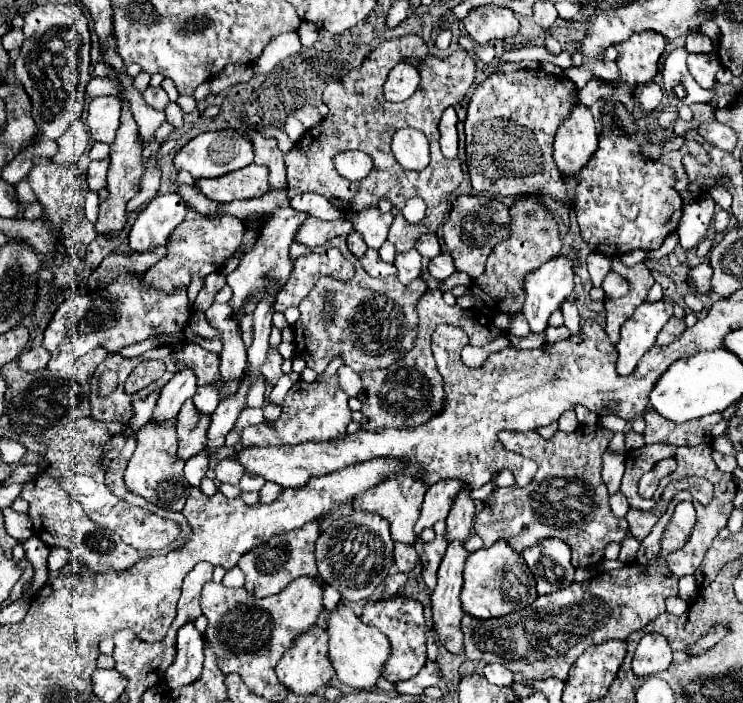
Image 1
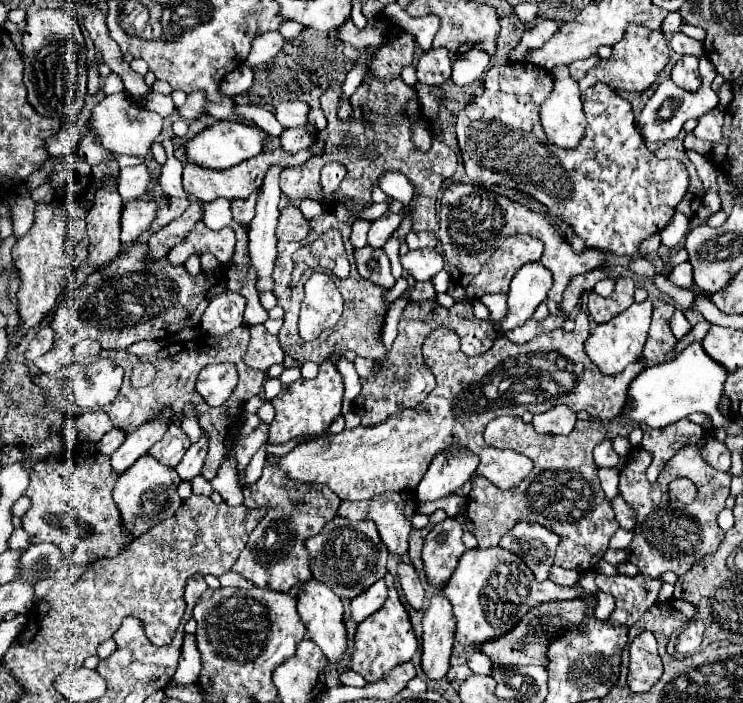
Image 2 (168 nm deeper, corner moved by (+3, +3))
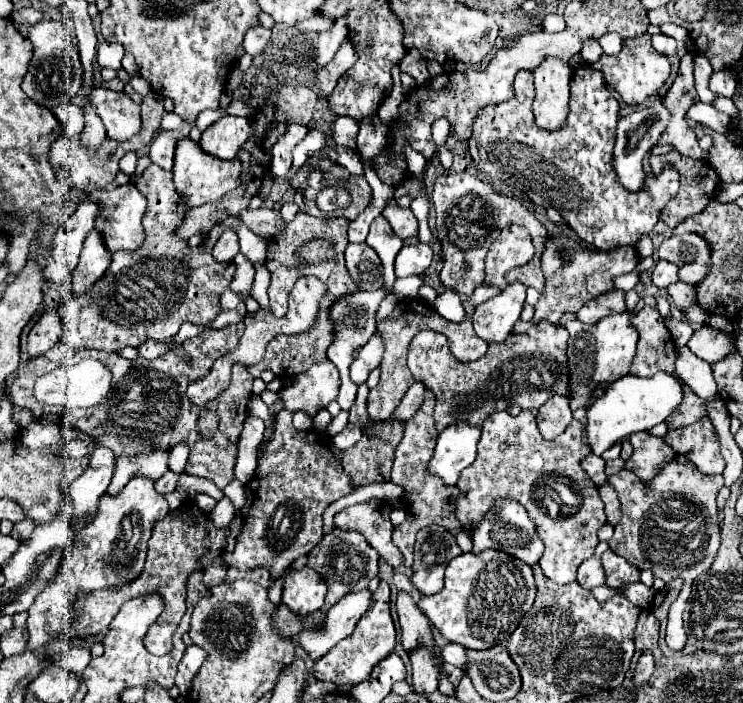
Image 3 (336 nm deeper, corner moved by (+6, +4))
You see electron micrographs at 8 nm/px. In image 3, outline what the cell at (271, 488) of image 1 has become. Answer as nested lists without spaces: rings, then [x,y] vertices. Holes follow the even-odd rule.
[[[280,410],[280,414],[276,416],[276,428],[270,440],[266,440],[262,446],[262,456],[258,460],[256,474],[244,486],[246,504],[240,510],[236,510],[236,516],[230,522],[230,530],[232,530],[232,538],[236,540],[236,546],[232,552],[224,554],[226,566],[236,570],[268,568],[272,574],[272,580],[278,580],[292,566],[296,558],[306,556],[324,534],[322,514],[328,508],[328,504],[352,492],[350,478],[344,474],[340,466],[342,462],[340,456],[342,452],[334,446],[328,434],[322,434],[316,430],[300,432],[292,426],[292,412]]]

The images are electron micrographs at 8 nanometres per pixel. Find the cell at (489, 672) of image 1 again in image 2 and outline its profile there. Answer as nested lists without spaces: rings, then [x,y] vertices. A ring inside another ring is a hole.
[[[473,651],[467,659],[467,665],[473,673],[479,673],[479,675],[491,675],[491,667],[493,667],[493,661],[483,653],[483,651]]]

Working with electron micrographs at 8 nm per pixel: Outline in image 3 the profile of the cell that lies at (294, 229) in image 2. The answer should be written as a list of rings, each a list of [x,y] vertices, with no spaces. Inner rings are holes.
[[[262,206],[258,210],[242,210],[240,218],[246,228],[250,228],[254,234],[260,234],[262,238],[274,238],[286,228],[278,208]]]

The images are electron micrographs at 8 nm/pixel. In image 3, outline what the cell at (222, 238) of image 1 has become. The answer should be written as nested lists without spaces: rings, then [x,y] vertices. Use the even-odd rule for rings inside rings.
[[[226,230],[214,246],[214,260],[216,262],[232,262],[232,258],[236,254],[238,254],[238,236],[232,230]]]

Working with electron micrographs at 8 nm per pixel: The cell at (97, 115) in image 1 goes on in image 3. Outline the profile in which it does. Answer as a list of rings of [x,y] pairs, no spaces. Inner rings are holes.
[[[96,86],[90,94],[90,102],[96,106],[96,112],[102,118],[110,140],[128,142],[132,136],[142,132],[140,106],[124,92],[112,92]]]

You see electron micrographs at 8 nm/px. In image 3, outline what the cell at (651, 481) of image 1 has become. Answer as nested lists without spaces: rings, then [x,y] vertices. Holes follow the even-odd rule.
[[[648,432],[630,434],[630,442],[634,446],[634,454],[626,460],[624,468],[636,472],[642,482],[650,482],[676,456],[672,446]]]

